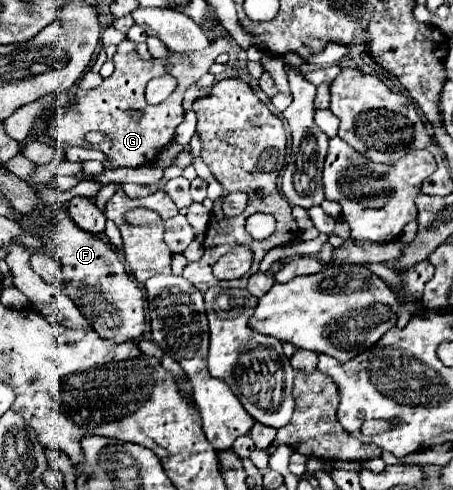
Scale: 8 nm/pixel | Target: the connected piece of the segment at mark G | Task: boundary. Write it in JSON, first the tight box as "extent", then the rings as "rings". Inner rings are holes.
{"extent":[49,37,229,168],"rings":[[[219,37],[215,41],[211,41],[203,51],[195,51],[189,55],[173,55],[167,61],[161,59],[153,59],[153,61],[143,61],[137,53],[135,53],[135,45],[125,39],[119,43],[117,53],[113,57],[115,63],[115,71],[111,77],[103,79],[103,83],[97,89],[77,89],[73,103],[57,117],[53,117],[51,125],[49,125],[49,135],[61,145],[81,145],[81,147],[91,147],[83,141],[85,133],[89,131],[101,131],[105,133],[105,141],[97,145],[99,151],[103,151],[107,157],[111,159],[113,165],[110,168],[119,167],[140,167],[155,161],[155,157],[165,149],[165,145],[169,145],[175,137],[175,127],[183,121],[183,95],[189,87],[195,85],[195,81],[205,75],[211,65],[215,63],[215,57],[219,53],[227,53],[229,51],[229,41]],[[163,73],[171,73],[177,79],[177,87],[175,93],[169,95],[169,99],[165,99],[159,105],[149,105],[145,101],[145,85],[149,79],[159,77]],[[129,109],[139,109],[143,111],[143,117],[139,121],[131,121],[131,117],[127,115]]]}

